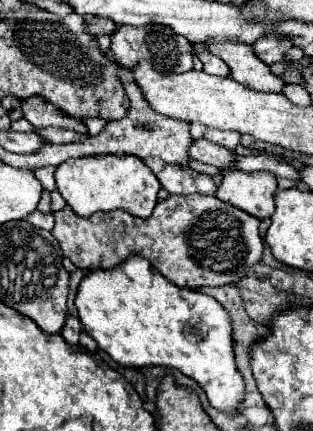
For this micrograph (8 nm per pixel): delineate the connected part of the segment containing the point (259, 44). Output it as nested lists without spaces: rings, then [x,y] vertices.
[[[260,37],[260,41],[256,41],[256,45],[252,45],[252,49],[256,51],[256,57],[260,57],[260,61],[264,63],[278,63],[282,59],[282,55],[286,51],[290,51],[292,43],[284,37]]]

